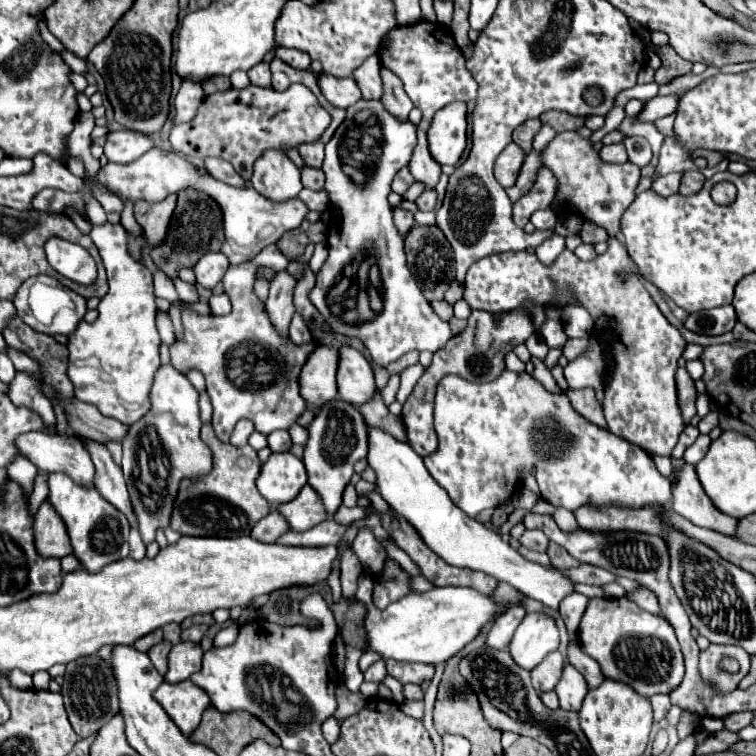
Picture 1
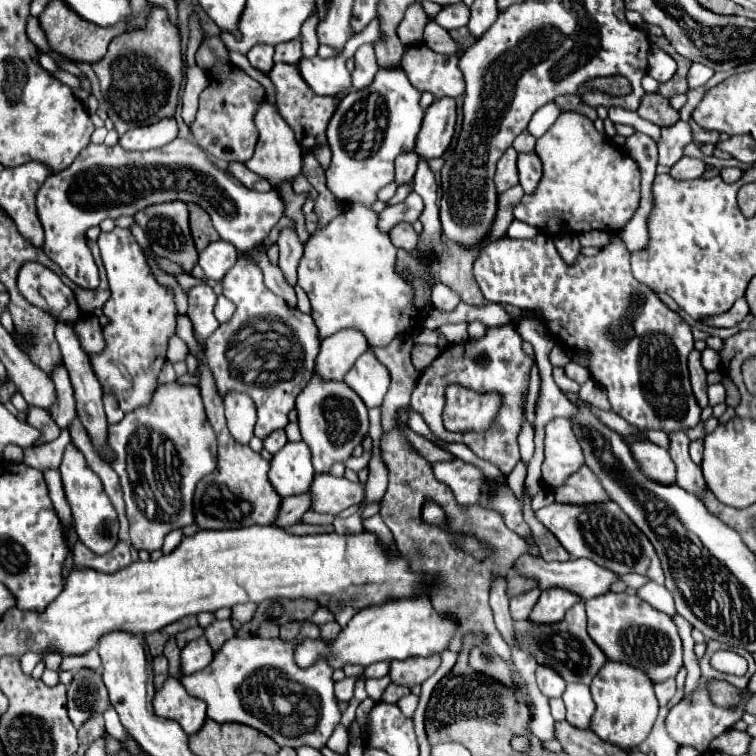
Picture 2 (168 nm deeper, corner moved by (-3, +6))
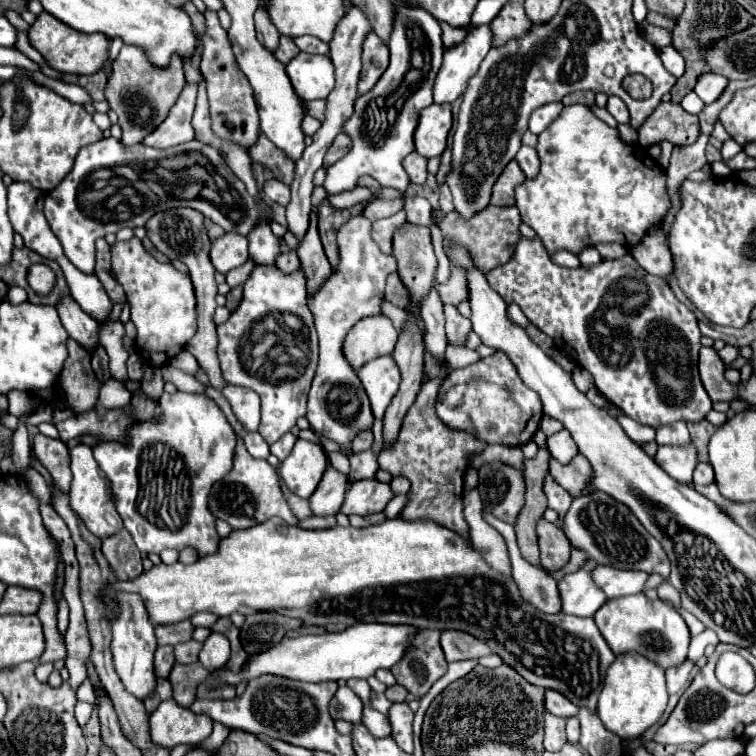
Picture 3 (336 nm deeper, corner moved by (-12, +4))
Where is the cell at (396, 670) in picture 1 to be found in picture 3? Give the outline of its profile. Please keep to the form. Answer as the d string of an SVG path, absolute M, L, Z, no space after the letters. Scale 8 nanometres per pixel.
M422 629L404 659L400 659L400 663L396 663L390 671L394 673L398 685L406 687L410 695L420 699L446 673L446 669L448 661L444 659L440 647L440 631Z

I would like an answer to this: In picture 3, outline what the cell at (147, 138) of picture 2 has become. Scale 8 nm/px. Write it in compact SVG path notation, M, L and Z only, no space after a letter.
M186 83L176 105L172 107L172 113L166 117L166 121L160 123L150 135L142 139L146 147L154 149L168 149L180 143L186 143L194 139L194 127L192 127L192 111L196 105L196 83Z

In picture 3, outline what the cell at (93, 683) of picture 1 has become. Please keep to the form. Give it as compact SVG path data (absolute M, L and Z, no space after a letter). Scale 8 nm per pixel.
M78 701L78 703L76 703L76 719L78 719L78 723L80 723L80 725L88 723L88 719L90 719L92 711L94 711L94 703Z

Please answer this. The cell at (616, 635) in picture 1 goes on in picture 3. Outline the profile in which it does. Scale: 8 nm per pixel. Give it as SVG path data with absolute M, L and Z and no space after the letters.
M636 593L632 597L618 597L618 599L608 599L596 613L594 621L604 635L608 647L616 655L636 651L644 655L646 659L652 659L656 665L662 669L676 667L684 663L686 653L688 653L688 643L690 643L690 633L684 623L684 619L668 607L664 601L656 599L650 601L646 599L644 593Z

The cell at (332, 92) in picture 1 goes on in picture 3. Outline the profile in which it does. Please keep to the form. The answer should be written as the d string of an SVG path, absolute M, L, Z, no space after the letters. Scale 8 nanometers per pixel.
M300 53L288 65L286 73L300 99L326 99L334 89L334 67L328 55L310 55Z

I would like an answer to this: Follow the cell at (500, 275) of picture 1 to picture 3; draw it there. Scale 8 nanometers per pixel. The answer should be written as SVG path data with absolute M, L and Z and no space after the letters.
M520 237L510 261L488 271L486 279L508 305L520 305L524 315L542 333L554 339L558 351L568 353L576 365L588 369L598 391L634 421L656 429L676 421L698 423L712 411L712 401L708 399L698 375L700 329L696 315L674 297L662 277L646 273L630 253L620 259L604 259L598 265L580 265L578 269L568 269L552 263L548 251L544 251L544 243L540 243L538 237Z

